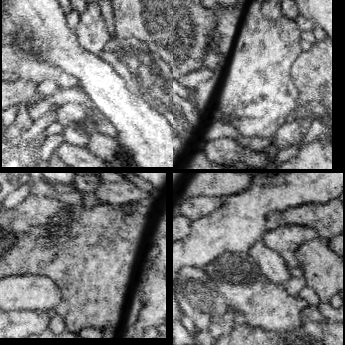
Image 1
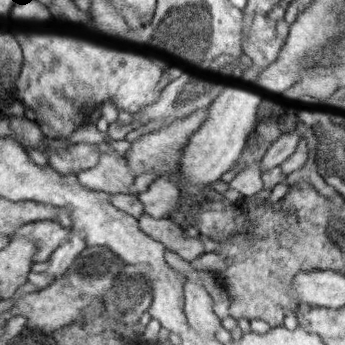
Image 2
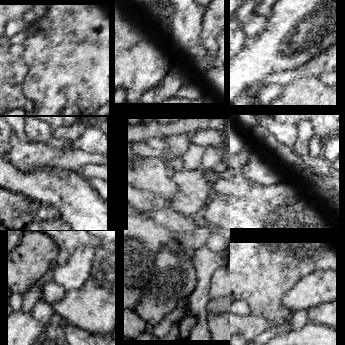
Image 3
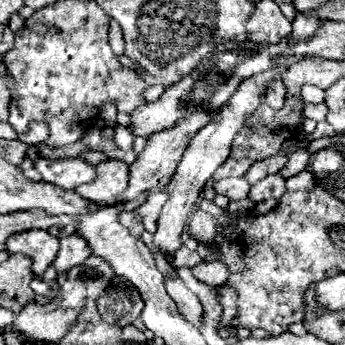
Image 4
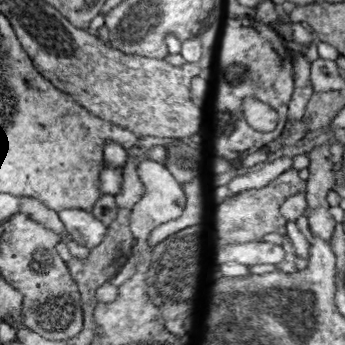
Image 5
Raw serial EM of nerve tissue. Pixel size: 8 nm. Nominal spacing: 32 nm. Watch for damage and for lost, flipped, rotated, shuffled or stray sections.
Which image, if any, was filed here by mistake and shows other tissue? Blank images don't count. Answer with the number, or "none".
5

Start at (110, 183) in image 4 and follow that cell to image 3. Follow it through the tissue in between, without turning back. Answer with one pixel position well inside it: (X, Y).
(151, 174)

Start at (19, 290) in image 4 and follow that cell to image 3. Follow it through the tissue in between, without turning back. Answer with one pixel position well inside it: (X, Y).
(25, 266)

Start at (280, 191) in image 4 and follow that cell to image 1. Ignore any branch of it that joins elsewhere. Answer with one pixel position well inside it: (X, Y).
(84, 184)

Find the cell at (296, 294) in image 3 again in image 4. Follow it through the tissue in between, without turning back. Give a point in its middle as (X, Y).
(340, 292)

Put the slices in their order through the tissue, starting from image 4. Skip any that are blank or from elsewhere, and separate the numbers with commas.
4, 2, 1, 3

